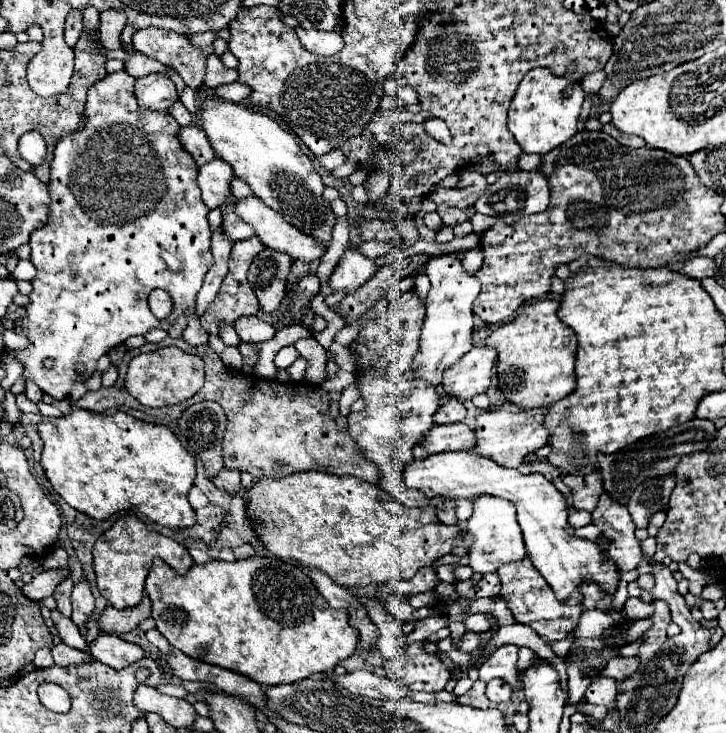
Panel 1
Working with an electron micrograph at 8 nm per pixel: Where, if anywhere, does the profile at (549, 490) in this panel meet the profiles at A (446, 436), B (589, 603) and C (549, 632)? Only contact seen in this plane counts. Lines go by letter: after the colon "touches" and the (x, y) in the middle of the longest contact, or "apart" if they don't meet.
A: touches (453, 450)
B: touches (599, 587)
C: touches (548, 583)

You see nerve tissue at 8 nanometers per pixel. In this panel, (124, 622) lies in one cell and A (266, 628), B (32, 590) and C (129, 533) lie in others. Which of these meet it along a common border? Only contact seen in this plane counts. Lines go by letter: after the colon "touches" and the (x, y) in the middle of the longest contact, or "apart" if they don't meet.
A: touches (150, 602)
B: apart
C: touches (127, 607)

